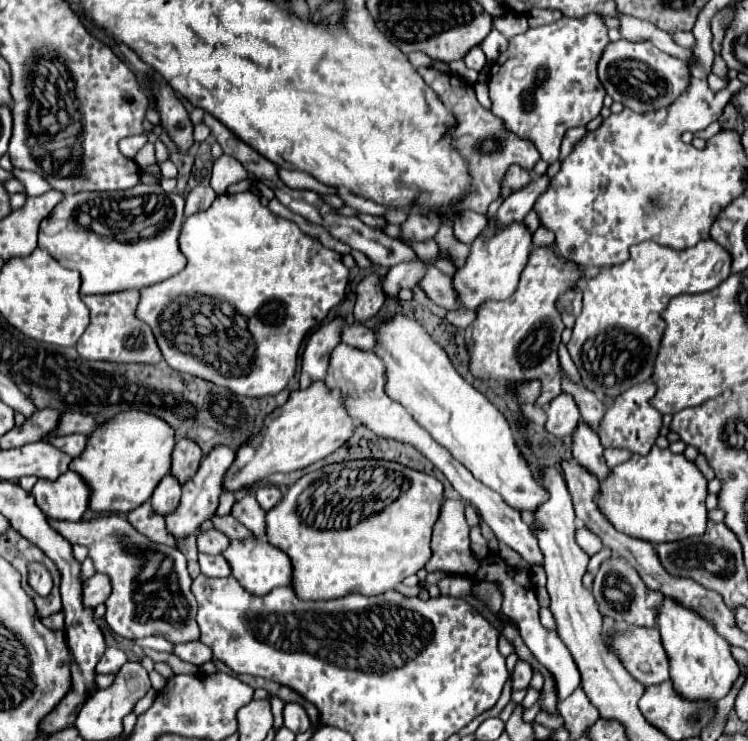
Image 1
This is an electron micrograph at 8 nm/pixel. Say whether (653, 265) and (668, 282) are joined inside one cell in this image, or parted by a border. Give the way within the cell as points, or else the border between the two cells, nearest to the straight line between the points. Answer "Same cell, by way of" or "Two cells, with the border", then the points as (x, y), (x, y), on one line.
Same cell, by way of (657, 285)

